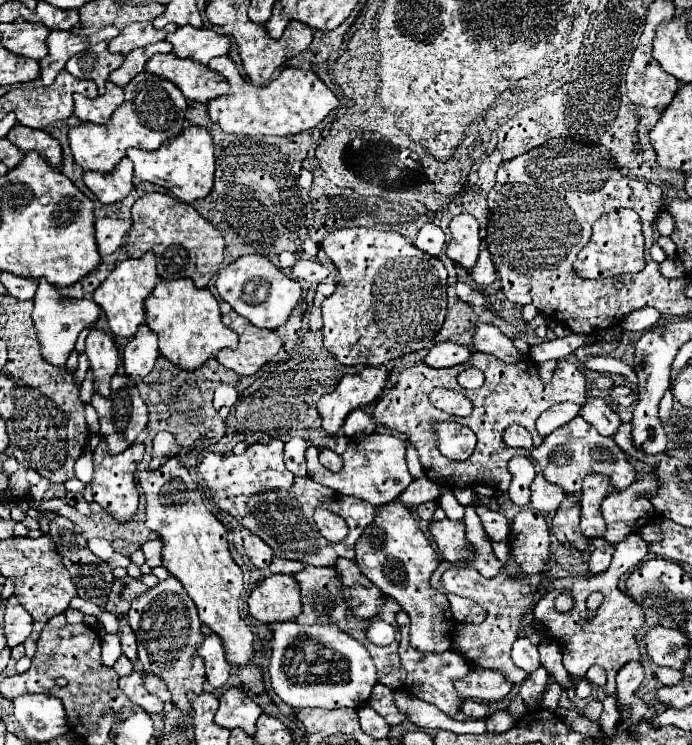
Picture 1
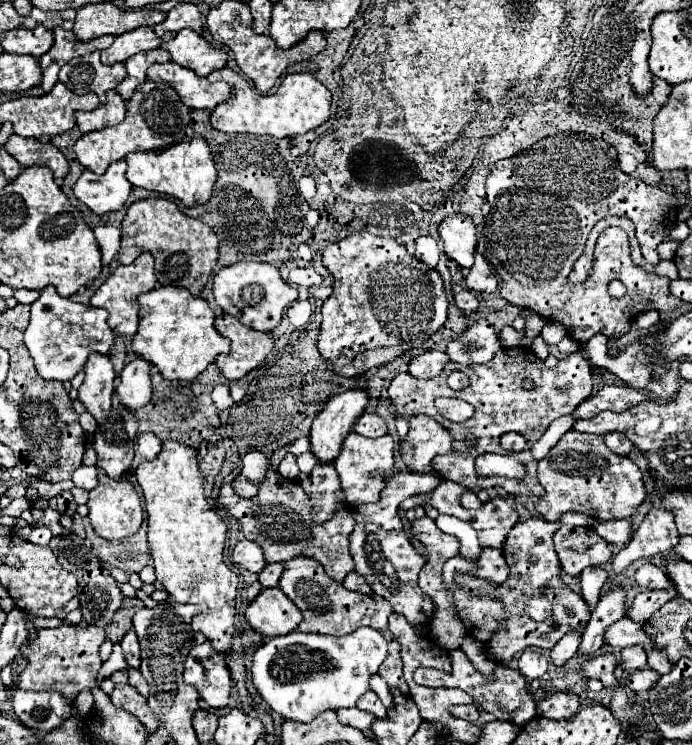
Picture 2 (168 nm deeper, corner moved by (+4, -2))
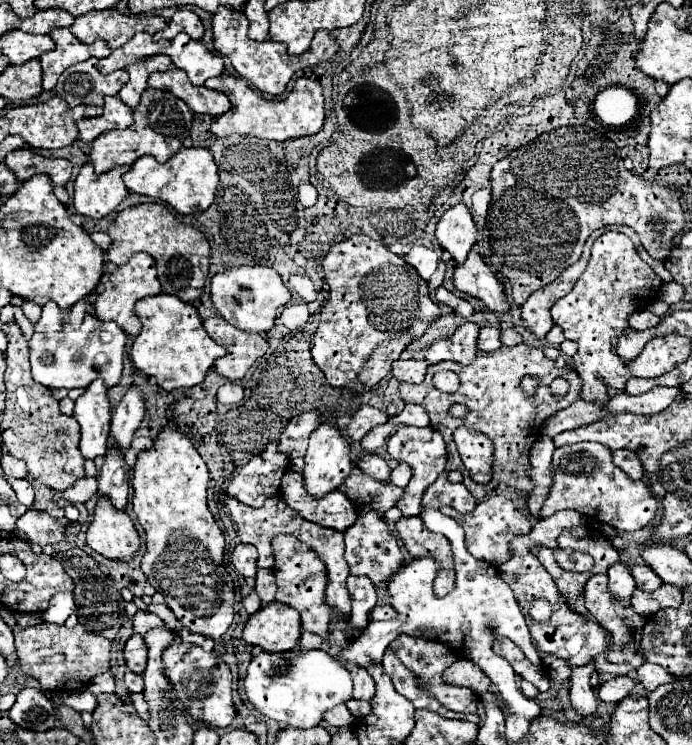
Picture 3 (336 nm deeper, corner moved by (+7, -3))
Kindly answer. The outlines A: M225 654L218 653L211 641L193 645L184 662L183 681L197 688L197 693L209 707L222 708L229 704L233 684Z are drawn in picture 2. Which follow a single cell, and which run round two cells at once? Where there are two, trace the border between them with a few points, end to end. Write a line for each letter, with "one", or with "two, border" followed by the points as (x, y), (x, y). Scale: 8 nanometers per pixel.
A: one

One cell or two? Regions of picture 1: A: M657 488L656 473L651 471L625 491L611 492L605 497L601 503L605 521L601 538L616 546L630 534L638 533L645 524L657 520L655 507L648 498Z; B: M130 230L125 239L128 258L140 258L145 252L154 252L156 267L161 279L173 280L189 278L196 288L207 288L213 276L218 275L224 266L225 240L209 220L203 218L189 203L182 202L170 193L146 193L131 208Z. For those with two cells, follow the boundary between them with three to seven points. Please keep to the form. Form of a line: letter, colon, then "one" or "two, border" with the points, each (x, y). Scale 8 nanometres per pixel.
A: one
B: one

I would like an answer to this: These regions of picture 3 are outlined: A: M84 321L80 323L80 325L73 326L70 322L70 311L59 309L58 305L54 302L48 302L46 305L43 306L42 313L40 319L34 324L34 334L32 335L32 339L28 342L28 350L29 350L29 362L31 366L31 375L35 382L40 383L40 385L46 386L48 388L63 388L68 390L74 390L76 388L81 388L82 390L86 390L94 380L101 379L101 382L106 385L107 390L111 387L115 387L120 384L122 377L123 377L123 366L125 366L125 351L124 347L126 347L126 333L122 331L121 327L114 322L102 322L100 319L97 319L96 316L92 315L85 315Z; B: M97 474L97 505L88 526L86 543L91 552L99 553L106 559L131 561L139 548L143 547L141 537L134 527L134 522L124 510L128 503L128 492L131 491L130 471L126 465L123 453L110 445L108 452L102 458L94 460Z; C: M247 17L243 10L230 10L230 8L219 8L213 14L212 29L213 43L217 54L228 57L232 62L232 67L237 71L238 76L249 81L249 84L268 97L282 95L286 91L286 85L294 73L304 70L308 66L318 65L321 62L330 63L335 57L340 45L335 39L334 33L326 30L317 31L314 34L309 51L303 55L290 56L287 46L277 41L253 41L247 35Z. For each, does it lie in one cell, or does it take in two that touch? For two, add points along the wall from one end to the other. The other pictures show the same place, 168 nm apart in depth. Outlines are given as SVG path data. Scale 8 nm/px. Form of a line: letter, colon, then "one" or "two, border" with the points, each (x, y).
A: one
B: two, border (98, 497), (100, 495), (106, 497), (115, 509), (123, 510)
C: one

